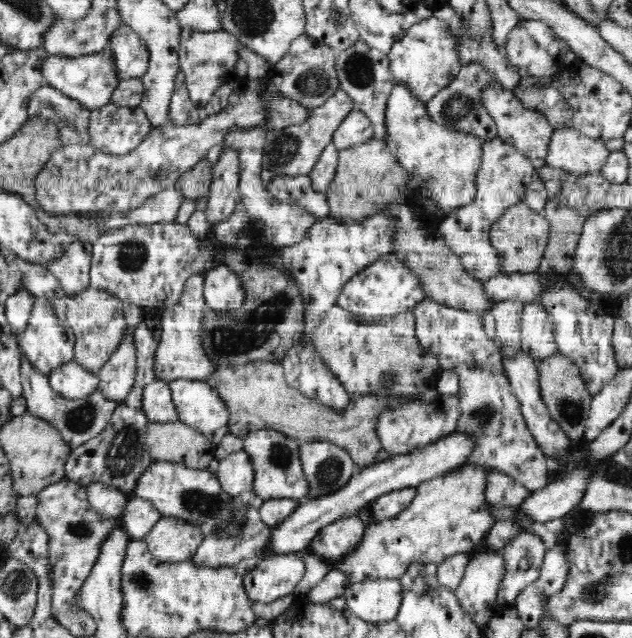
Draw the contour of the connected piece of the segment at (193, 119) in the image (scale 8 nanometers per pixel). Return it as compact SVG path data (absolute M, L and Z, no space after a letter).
M179 69L175 78L175 92L170 100L169 106L169 122L175 125L190 125L201 122L209 115L218 113L222 108L225 108L228 103L228 98L231 96L231 86L221 87L221 96L213 96L215 102L205 104L205 107L199 108L189 98L189 91L185 86L184 72Z

